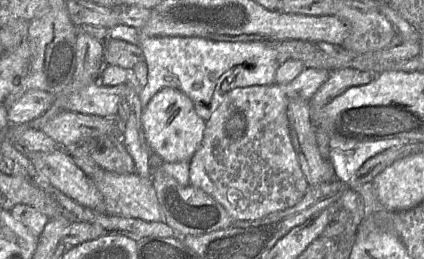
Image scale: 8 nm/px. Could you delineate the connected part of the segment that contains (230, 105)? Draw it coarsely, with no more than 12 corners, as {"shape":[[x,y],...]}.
{"shape":[[326,69],[235,88],[206,121],[190,185],[237,221],[308,189],[288,106]]}

